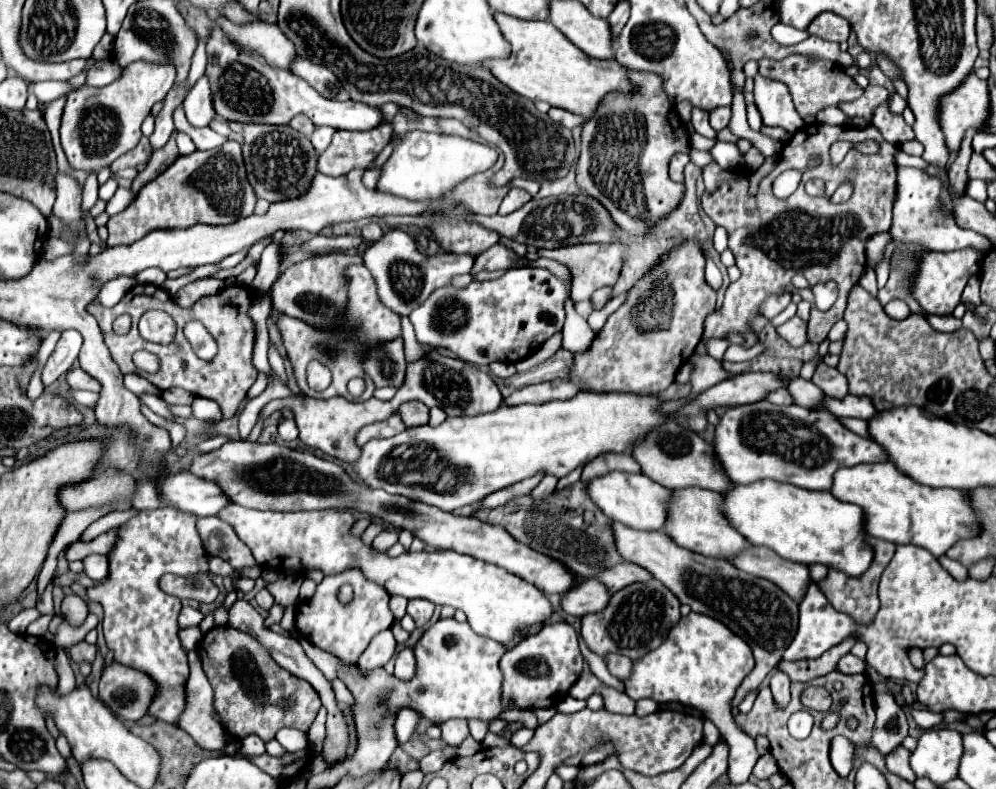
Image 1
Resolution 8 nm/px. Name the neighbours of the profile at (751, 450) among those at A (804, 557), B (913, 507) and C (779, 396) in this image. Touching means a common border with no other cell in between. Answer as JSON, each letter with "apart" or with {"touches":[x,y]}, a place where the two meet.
{"A":{"touches":[782,482]},"B":{"touches":[854,466]},"C":{"touches":[777,404]}}

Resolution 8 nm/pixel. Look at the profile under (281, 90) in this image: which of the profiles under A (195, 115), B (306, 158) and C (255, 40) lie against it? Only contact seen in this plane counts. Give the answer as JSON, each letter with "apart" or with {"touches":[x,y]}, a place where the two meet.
{"A":{"touches":[211,94]},"B":{"touches":[260,123]},"C":{"touches":[251,51]}}

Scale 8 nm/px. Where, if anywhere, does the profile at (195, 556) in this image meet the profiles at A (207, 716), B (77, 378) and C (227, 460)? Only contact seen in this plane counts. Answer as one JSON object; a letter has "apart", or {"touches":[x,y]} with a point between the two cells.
{"A":{"touches":[185,687]},"B":"apart","C":"apart"}

